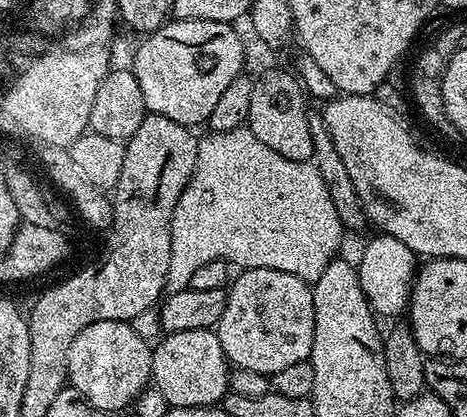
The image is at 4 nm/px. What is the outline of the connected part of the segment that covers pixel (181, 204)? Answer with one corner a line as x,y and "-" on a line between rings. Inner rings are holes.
235,128
225,132
209,131
208,136
200,136
196,145
196,169
190,178
190,182
182,190
178,198
178,206
172,215
172,241
170,242
170,270
166,274
166,288
168,292
177,292
188,287
190,274
198,270
198,266
206,266
206,262
211,260
226,260
229,265
237,269
245,268
269,268
270,270
282,270
282,274
294,274
294,278
302,278
309,282
315,282
322,270
326,270
329,262
337,259
340,248
340,235
346,232
343,224
338,218
338,212
330,200
330,193
326,190
326,185
322,182
322,175
316,169
316,166
306,160
291,160
282,158
282,154
274,154
270,146
262,146
258,138
247,128

